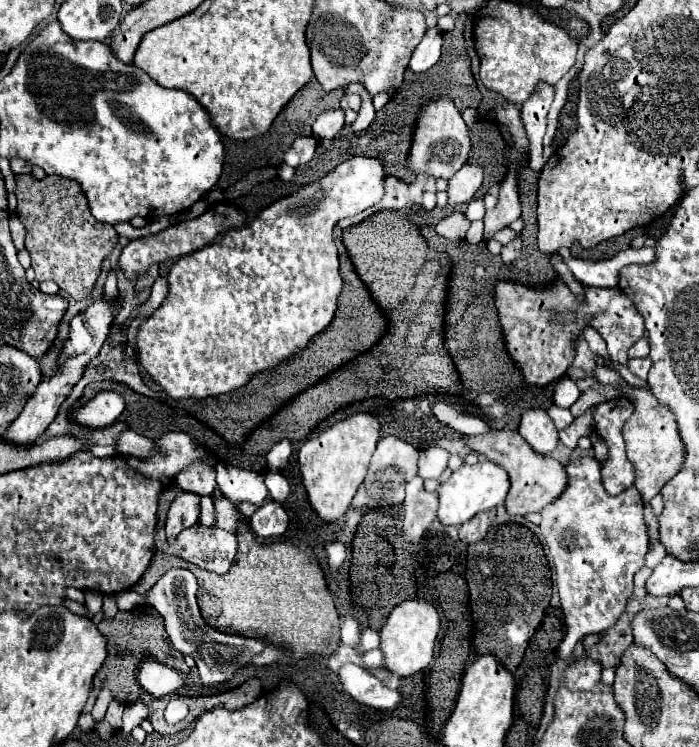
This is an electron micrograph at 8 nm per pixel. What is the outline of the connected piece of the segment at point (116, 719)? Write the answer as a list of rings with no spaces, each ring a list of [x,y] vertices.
[[[114,699],[105,714],[104,719],[114,728],[119,729],[122,724],[122,716],[124,713],[125,704]]]

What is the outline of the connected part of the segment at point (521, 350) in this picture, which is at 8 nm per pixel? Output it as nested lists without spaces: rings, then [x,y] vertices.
[[[559,277],[545,291],[535,291],[517,283],[499,283],[495,305],[499,307],[507,351],[521,367],[525,381],[535,387],[545,387],[547,383],[563,377],[573,361],[573,345],[589,323],[605,339],[609,359],[621,365],[627,363],[627,349],[645,335],[643,317],[635,309],[633,301],[619,289],[585,287],[585,303],[581,303]]]

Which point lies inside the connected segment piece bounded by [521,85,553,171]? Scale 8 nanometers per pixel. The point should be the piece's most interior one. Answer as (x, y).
(533, 113)

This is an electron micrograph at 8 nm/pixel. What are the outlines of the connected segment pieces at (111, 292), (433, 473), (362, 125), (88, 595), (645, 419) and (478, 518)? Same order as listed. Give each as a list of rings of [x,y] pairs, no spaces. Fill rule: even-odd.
[[[114,272],[109,273],[104,285],[103,294],[108,299],[116,299],[119,297],[117,277]]]
[[[429,447],[419,453],[417,463],[417,474],[420,477],[433,477],[439,479],[442,471],[447,467],[449,461],[449,451],[437,447]],[[445,463],[445,465],[443,465]]]
[[[357,83],[349,85],[349,87],[345,89],[345,93],[359,94],[361,97],[361,109],[359,109],[357,119],[355,119],[355,123],[353,123],[351,127],[353,127],[353,131],[365,131],[365,129],[375,121],[375,109],[373,109],[373,105],[371,105],[371,96],[364,87],[359,87]]]
[[[83,591],[85,593],[85,603],[89,607],[89,619],[93,619],[99,611],[101,611],[101,605],[103,605],[103,595],[99,591]]]
[[[595,367],[593,369],[593,377],[599,383],[607,383],[607,385],[615,385],[619,387],[625,397],[629,397],[635,405],[635,413],[631,415],[631,419],[625,423],[623,427],[623,437],[625,437],[625,445],[627,445],[627,457],[629,461],[635,465],[637,477],[635,477],[635,487],[641,491],[643,499],[649,501],[651,497],[655,497],[661,487],[665,485],[665,481],[675,475],[675,471],[679,471],[681,463],[683,463],[683,441],[679,439],[679,429],[675,423],[675,417],[671,415],[669,407],[663,407],[647,387],[629,387],[617,371],[607,369],[607,367]]]
[[[495,509],[475,515],[475,519],[469,519],[467,523],[463,523],[463,525],[459,527],[459,539],[461,539],[463,543],[481,541],[481,539],[485,537],[487,529],[491,527],[493,519],[495,519]]]

